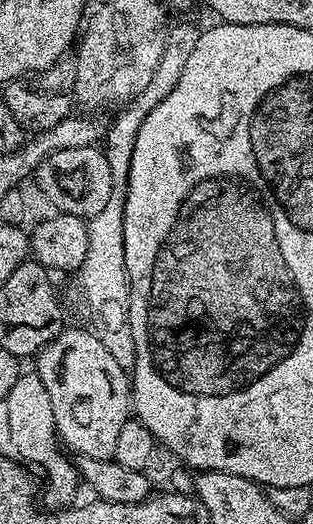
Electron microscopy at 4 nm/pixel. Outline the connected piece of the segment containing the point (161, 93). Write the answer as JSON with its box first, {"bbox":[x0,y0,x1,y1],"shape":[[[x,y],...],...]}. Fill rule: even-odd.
{"bbox":[78,21,201,372],"shape":[[[173,21],[169,25],[164,35],[162,60],[158,60],[158,68],[154,72],[154,77],[146,83],[146,88],[142,88],[142,92],[138,92],[136,98],[117,113],[121,114],[113,122],[110,122],[106,130],[106,137],[102,142],[104,155],[110,164],[112,191],[106,208],[102,208],[102,212],[98,212],[98,216],[87,219],[90,245],[86,248],[86,260],[82,260],[78,277],[80,277],[80,288],[84,292],[84,302],[88,305],[88,314],[92,317],[91,329],[98,336],[98,340],[102,340],[102,345],[109,350],[110,356],[114,356],[115,362],[129,372],[136,363],[136,349],[134,348],[134,332],[130,328],[130,284],[126,272],[126,244],[124,243],[124,197],[128,191],[128,173],[134,152],[134,140],[138,140],[138,128],[142,128],[142,122],[146,120],[146,116],[150,116],[150,112],[154,112],[156,105],[162,100],[166,100],[166,96],[170,96],[170,92],[174,92],[174,84],[178,84],[178,79],[182,76],[182,68],[186,68],[186,59],[193,54],[194,47],[198,45],[200,31],[201,27],[195,26],[192,22]]]}

